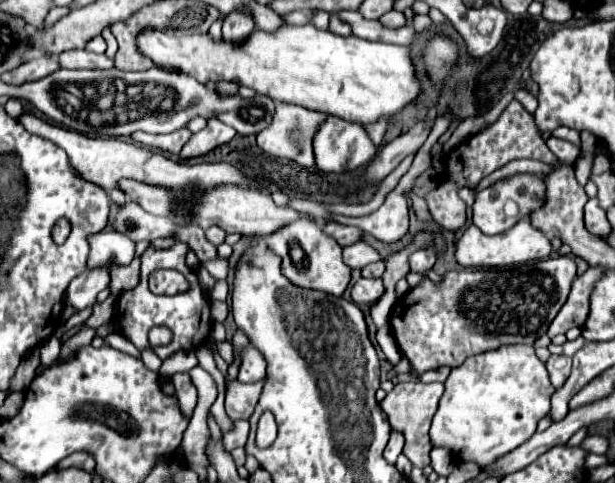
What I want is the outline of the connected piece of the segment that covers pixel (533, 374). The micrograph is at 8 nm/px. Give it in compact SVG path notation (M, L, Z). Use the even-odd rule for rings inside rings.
M501 346L499 350L475 354L451 370L439 410L433 416L431 442L433 446L449 448L457 460L475 460L479 466L487 466L487 462L507 454L535 434L537 422L549 412L553 394L555 386L549 380L545 364L535 356L533 346Z

